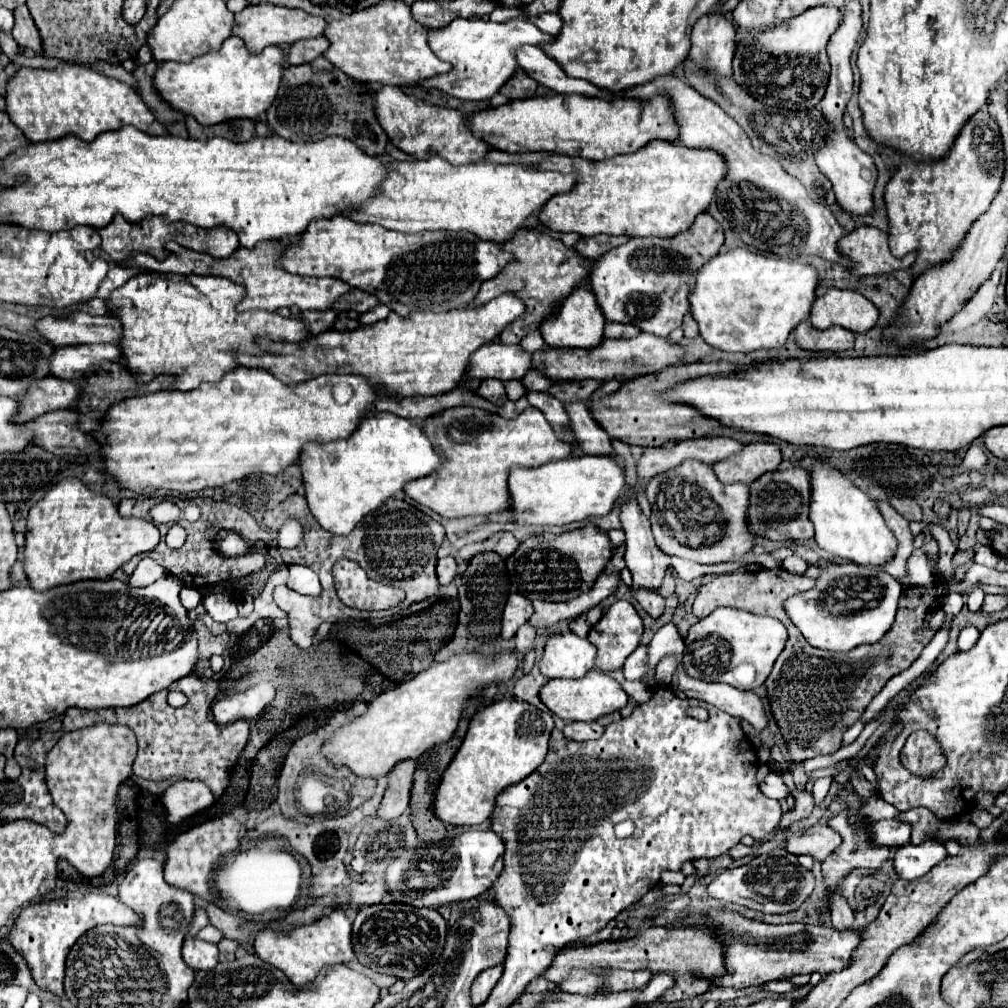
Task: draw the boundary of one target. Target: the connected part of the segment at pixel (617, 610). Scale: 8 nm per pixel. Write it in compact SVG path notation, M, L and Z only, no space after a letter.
M615 601L597 625L591 627L587 639L597 647L597 667L601 671L621 669L643 633L643 621L629 601Z

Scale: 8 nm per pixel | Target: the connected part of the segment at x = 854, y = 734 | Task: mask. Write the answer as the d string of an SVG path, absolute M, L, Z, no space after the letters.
M859 719L857 721L857 725L853 725L853 727L849 727L847 731L845 731L845 737L843 737L843 745L851 745L857 737L859 737L859 733L863 731L863 727L865 727L865 721L863 719Z

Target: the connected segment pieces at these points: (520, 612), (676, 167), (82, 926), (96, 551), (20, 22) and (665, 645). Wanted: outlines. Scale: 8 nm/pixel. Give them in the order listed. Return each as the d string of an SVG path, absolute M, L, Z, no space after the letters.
M513 593L507 599L505 611L503 611L503 623L501 623L501 637L511 639L515 637L517 629L533 615L533 605L527 597Z
M649 141L633 155L587 161L549 155L535 165L543 171L575 175L573 191L553 195L539 211L539 223L557 233L593 237L599 233L627 237L673 237L689 227L697 213L707 211L717 183L725 175L725 159L711 149L689 149L681 143Z
M67 893L61 899L41 901L25 907L15 919L13 931L7 935L7 941L17 953L23 955L33 981L39 989L63 997L63 973L65 957L69 955L71 945L89 929L97 925L137 925L137 915L133 909L123 905L117 897L105 893Z
M63 479L47 491L47 495L29 509L25 533L25 575L35 591L47 591L57 585L67 585L85 579L109 579L123 563L139 553L149 553L159 543L159 529L145 519L121 517L111 499L89 491L79 479Z
M21 5L17 9L13 9L15 15L15 27L13 27L13 37L21 47L29 47L35 53L41 53L41 41L39 41L39 33L37 27L29 15L27 5Z
M667 623L665 627L661 627L661 629L655 633L653 641L651 641L649 647L647 647L649 669L655 669L657 663L659 663L659 659L661 659L663 655L671 655L671 653L673 653L673 655L677 655L677 657L681 659L683 649L685 649L685 645L683 645L683 641L679 639L679 629L675 627L675 623Z

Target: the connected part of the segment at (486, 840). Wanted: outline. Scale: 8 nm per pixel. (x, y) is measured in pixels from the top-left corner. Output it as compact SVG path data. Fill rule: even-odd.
M469 829L463 835L459 835L453 843L449 839L449 849L453 849L453 873L449 873L449 881L435 881L435 875L421 873L417 881L407 881L407 893L403 897L391 897L391 901L407 903L413 907L435 907L435 909L447 903L467 901L485 893L503 869L505 845L501 837L497 837L491 829L487 831Z

